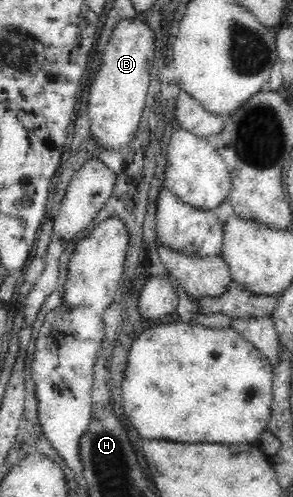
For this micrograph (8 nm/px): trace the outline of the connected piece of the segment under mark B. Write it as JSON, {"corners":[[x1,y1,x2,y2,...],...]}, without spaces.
{"corners":[[136,16,121,20,113,30,97,78,89,88,90,135,96,144,108,152,129,148,141,128,142,112,150,85,150,70,154,61,153,31,144,19]]}

